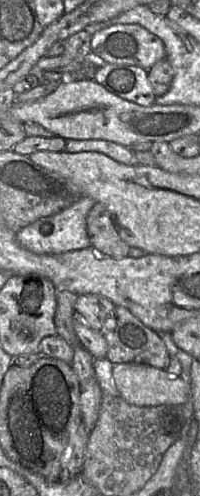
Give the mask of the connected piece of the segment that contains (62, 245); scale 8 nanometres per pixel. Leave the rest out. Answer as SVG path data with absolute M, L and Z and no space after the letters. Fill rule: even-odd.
M83 196L68 208L49 217L38 219L16 233L18 244L38 255L57 255L70 251L91 248L86 227L86 219L90 210L97 202L90 197ZM44 224L52 226L51 234L44 236L41 228Z

